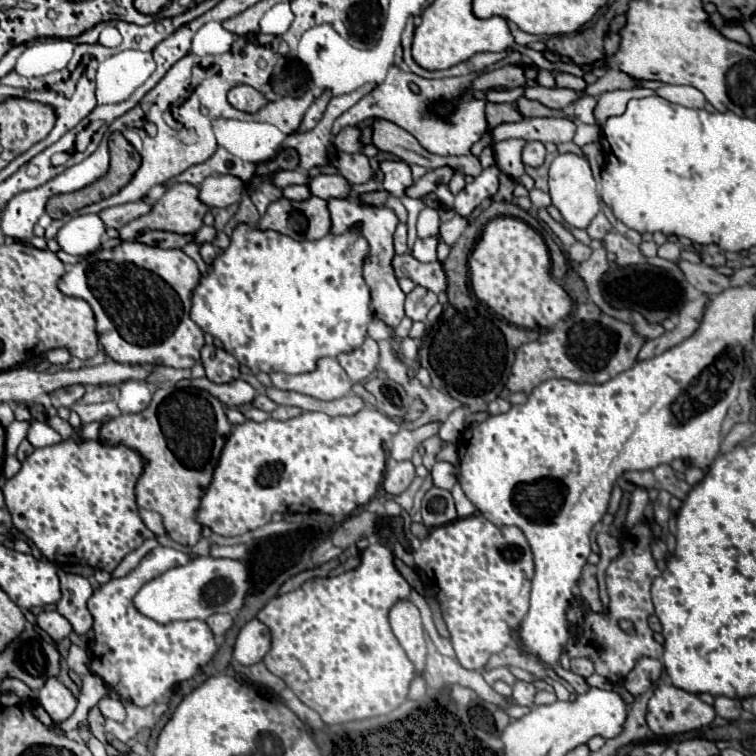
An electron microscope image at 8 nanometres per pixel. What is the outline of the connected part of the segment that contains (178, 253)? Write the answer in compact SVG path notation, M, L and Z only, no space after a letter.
M121 242L117 248L97 250L73 264L59 280L59 290L89 302L95 312L99 342L115 362L191 368L199 362L199 350L205 344L203 330L189 318L191 292L197 288L199 276L195 260L183 250L159 250L157 246L143 246L139 242Z

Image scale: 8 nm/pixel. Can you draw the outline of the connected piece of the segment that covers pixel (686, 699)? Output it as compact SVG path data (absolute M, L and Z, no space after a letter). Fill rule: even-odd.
M659 684L647 706L647 724L657 736L683 734L711 724L713 706L671 684Z

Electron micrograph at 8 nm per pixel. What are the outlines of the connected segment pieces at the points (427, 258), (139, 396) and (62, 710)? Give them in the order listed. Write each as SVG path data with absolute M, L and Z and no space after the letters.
M429 236L429 238L417 238L413 246L413 256L419 262L433 262L437 260L437 246L439 246L439 236Z
M123 382L119 388L119 410L123 414L135 414L135 412L143 412L151 402L151 392L147 390L145 382Z
M57 676L47 678L45 686L37 694L37 700L41 702L41 706L49 712L49 716L55 722L67 720L77 706L77 698L71 694L71 690L67 686L61 684L61 680Z

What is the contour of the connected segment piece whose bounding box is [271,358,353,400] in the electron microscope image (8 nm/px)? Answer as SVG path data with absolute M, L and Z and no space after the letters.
M321 358L317 370L309 374L289 376L283 372L271 374L271 382L279 390L293 390L319 400L337 400L351 394L351 380L335 358Z

